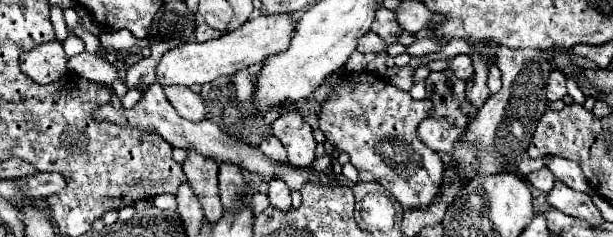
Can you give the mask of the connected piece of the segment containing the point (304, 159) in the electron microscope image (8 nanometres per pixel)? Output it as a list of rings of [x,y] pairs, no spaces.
[[[282,105],[282,113],[276,121],[272,121],[274,135],[284,143],[288,151],[288,163],[294,167],[310,167],[314,161],[316,139],[312,135],[312,127],[304,121],[298,107]]]

